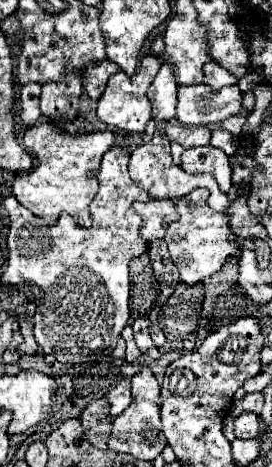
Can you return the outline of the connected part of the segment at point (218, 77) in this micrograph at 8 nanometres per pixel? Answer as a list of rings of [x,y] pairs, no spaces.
[[[206,61],[204,63],[204,75],[206,75],[206,85],[210,85],[214,89],[238,83],[238,79],[234,75],[230,75],[226,69],[222,69],[216,61]]]

